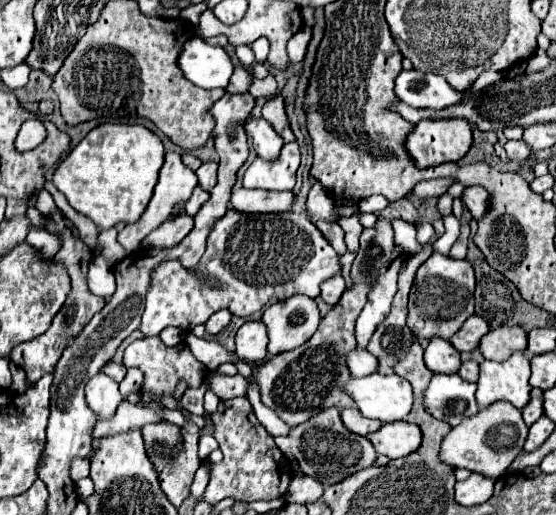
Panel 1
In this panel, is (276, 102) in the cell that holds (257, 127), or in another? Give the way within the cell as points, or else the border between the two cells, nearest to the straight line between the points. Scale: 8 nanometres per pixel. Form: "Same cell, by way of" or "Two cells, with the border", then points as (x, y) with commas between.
Two cells, with the border (262, 117), (264, 117), (272, 125), (272, 128), (274, 128), (274, 130), (282, 137), (282, 140), (285, 143)

